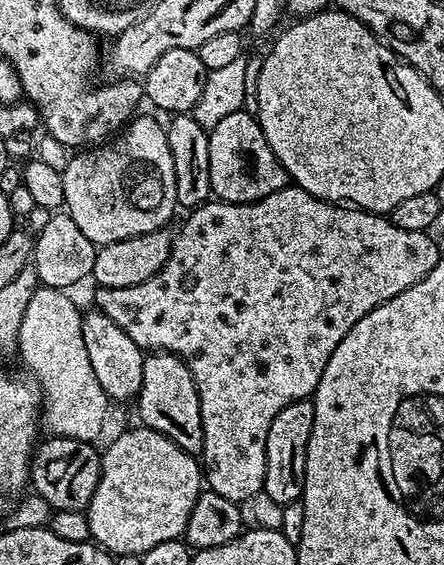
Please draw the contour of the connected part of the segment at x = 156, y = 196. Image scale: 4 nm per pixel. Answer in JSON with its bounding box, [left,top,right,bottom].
[63,114,178,245]

